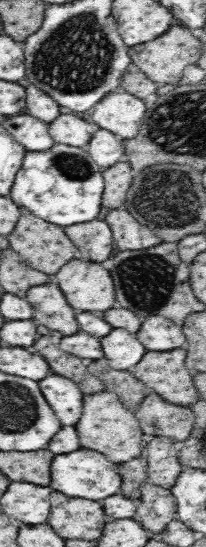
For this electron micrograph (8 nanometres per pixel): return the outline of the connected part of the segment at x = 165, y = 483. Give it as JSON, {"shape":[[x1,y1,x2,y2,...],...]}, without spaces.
{"shape":[[154,437,143,448,143,456,147,459,147,482,170,489,183,466,178,459,179,446,169,438]]}

